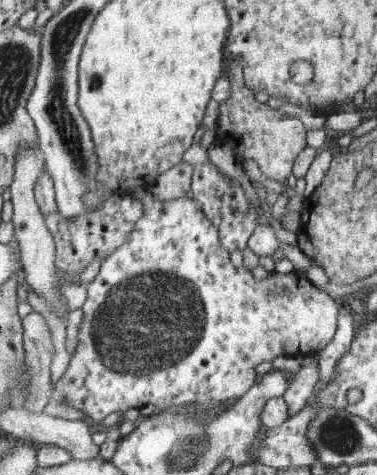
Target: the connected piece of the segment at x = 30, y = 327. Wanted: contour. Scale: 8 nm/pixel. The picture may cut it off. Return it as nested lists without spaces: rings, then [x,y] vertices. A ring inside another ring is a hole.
[[[31,311],[23,318],[25,330],[25,350],[32,384],[29,387],[29,400],[25,407],[42,414],[46,404],[55,395],[57,384],[52,384],[52,360],[54,348],[50,337],[50,328],[46,318],[38,312]]]

